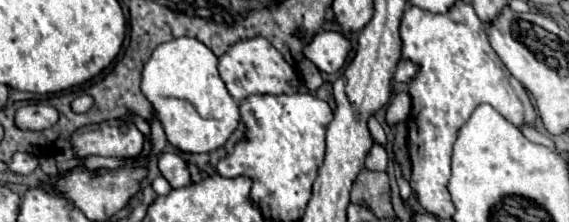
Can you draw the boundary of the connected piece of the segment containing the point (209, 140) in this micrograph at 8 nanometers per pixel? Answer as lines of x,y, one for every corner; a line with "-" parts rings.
176,38
160,44
142,72
142,94
154,106
166,140
176,150
200,154
226,144
240,124
238,102
230,96
218,72
218,58
196,38

